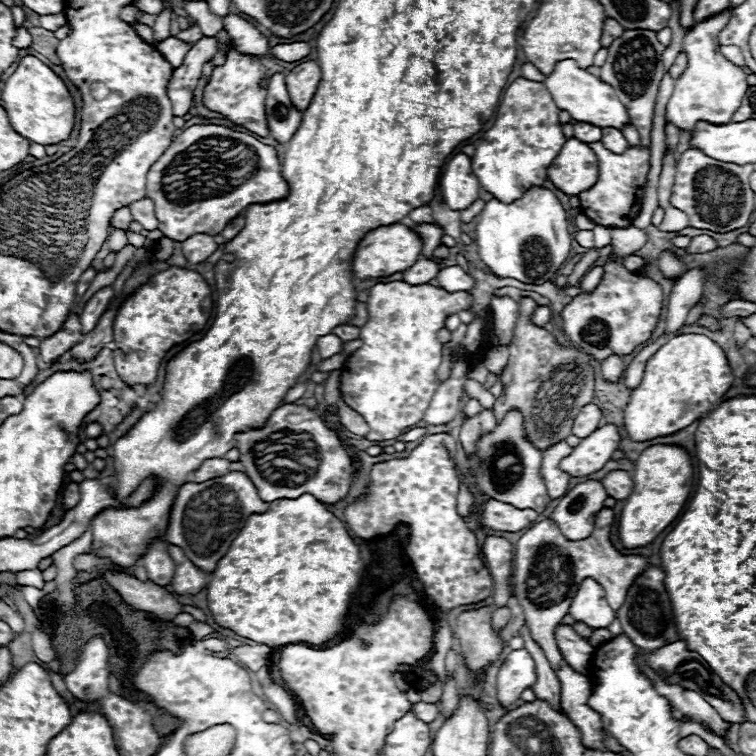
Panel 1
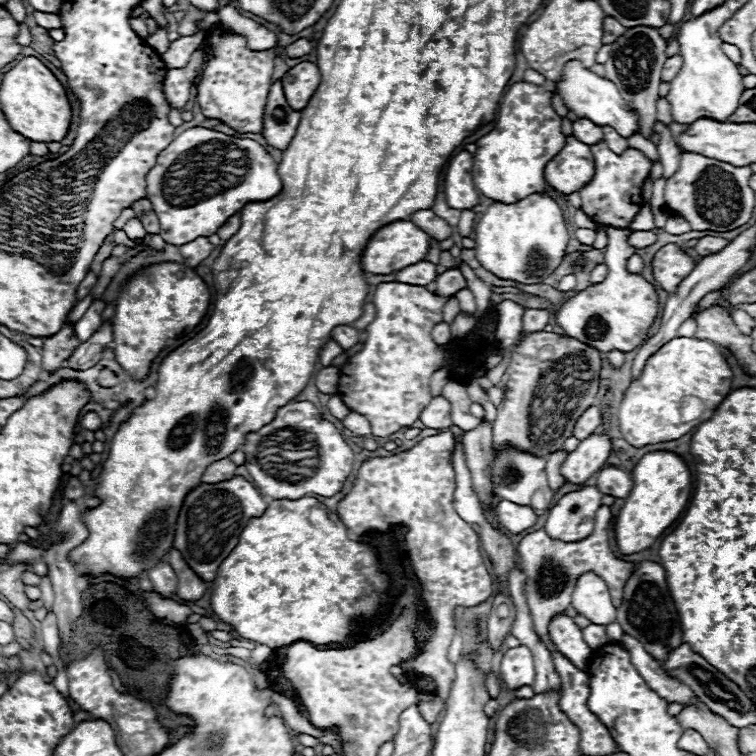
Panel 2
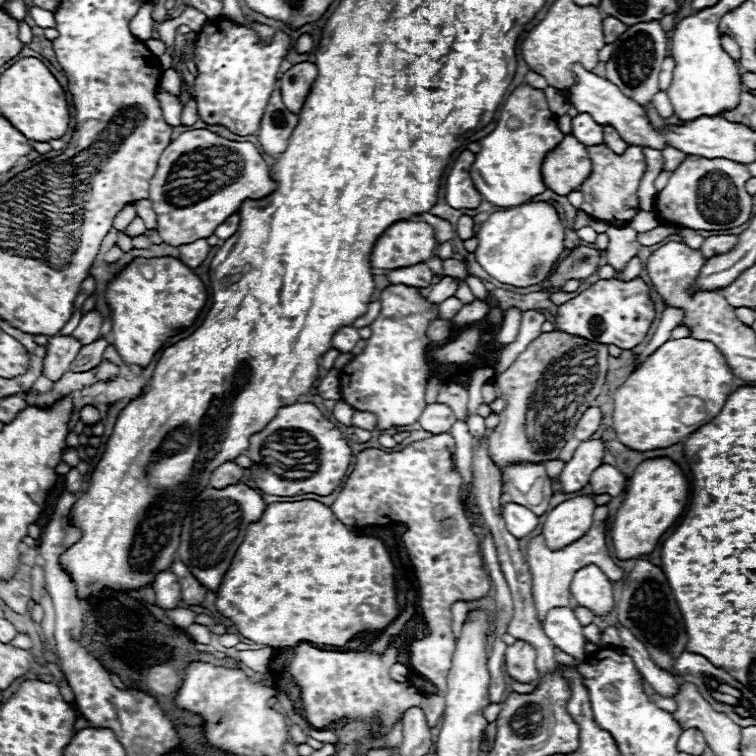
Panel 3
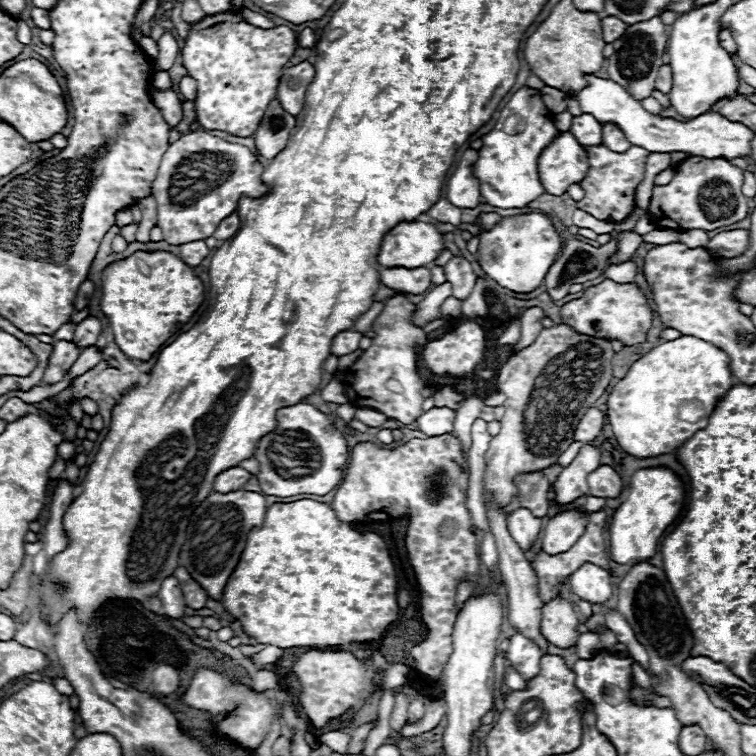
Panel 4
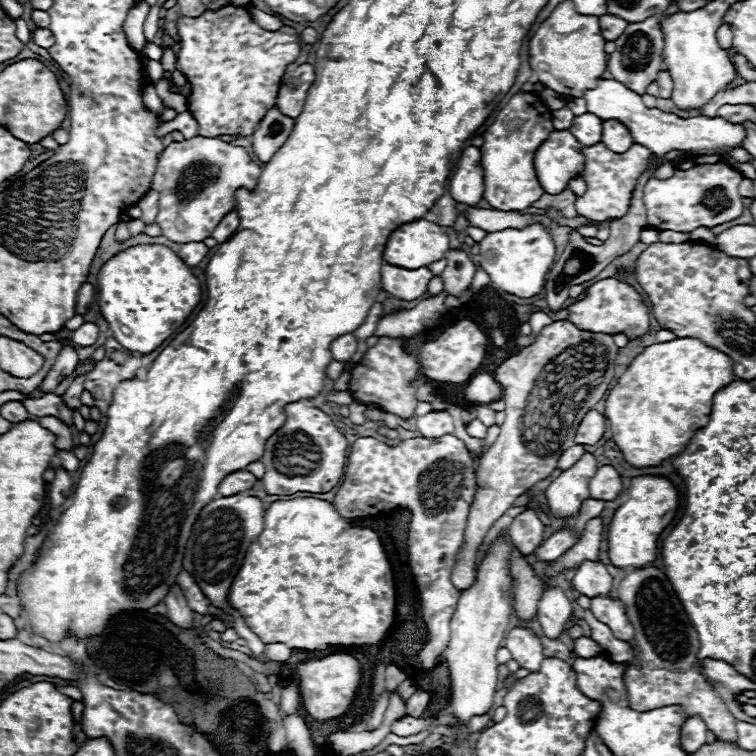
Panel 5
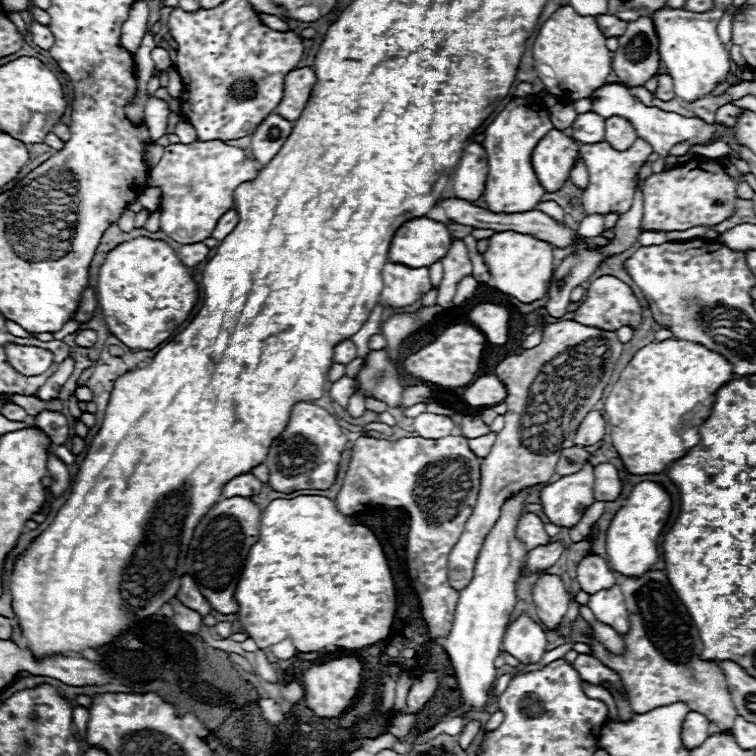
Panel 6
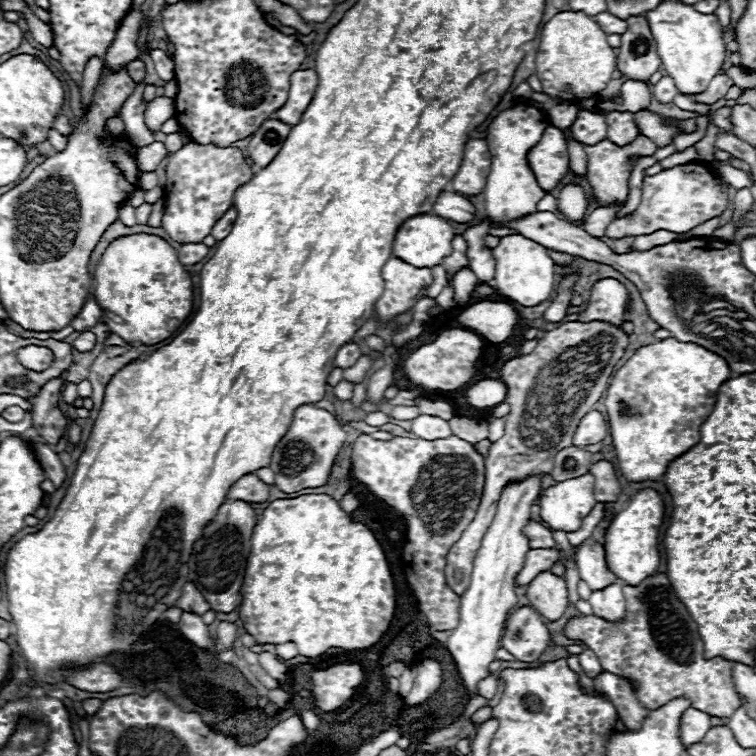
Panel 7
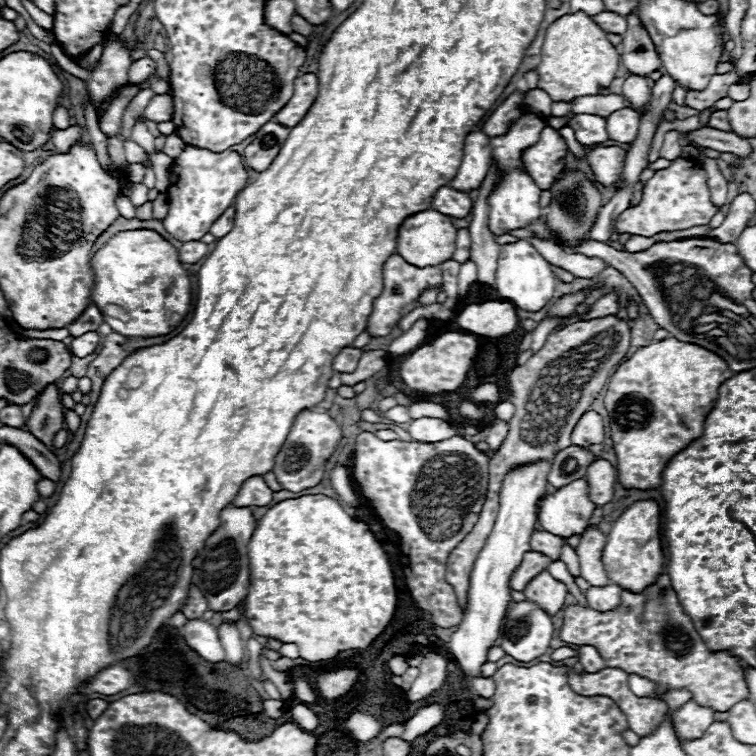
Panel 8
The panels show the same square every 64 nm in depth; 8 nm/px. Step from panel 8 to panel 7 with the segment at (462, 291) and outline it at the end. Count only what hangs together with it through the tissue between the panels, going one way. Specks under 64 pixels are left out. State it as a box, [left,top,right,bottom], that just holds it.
[454,268,478,306]

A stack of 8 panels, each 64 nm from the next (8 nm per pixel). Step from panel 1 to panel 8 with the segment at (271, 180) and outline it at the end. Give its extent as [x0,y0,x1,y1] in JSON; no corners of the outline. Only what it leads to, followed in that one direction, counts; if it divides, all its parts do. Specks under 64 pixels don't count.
[162,146,248,240]

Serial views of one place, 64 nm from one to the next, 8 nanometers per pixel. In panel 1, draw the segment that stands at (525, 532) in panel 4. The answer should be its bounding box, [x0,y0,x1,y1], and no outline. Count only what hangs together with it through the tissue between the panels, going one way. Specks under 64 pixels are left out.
[482,500,538,532]

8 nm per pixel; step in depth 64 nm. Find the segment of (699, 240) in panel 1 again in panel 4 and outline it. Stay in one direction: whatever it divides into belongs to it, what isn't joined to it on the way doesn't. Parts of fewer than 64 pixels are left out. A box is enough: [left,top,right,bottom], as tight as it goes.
[704,230,748,258]

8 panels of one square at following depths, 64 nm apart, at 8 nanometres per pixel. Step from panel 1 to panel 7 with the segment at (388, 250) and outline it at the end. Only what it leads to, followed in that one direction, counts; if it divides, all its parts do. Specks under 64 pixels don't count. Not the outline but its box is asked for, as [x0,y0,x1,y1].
[392,214,454,268]

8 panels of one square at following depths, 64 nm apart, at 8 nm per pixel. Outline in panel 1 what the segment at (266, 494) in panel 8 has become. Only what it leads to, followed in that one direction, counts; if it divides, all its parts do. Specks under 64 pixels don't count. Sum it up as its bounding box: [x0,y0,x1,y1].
[190,458,230,482]

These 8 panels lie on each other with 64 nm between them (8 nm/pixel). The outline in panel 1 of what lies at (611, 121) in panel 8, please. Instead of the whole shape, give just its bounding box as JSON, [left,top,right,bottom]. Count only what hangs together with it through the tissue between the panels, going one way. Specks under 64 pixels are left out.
[602,128,628,154]

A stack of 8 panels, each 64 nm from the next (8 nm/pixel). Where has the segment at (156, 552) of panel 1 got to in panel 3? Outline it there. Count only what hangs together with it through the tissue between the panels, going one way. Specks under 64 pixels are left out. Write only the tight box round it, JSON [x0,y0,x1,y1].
[154,570,180,608]

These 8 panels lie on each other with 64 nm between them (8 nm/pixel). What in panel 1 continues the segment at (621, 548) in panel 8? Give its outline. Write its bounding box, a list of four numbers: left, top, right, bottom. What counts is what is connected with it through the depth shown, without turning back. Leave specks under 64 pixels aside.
[620,444,692,548]

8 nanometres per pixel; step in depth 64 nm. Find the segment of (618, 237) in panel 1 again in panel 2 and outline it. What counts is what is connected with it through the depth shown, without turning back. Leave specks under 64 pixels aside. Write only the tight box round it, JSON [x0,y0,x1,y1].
[628,230,656,248]

